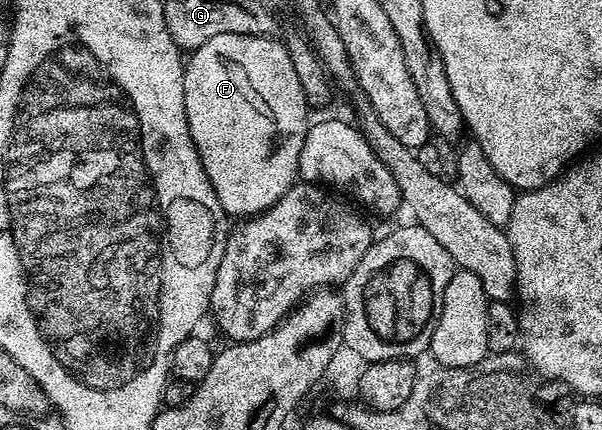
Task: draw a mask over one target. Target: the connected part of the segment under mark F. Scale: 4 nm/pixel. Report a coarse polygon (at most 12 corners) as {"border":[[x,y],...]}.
{"border":[[216,34],[182,73],[221,211],[299,175],[308,92],[285,43]]}

